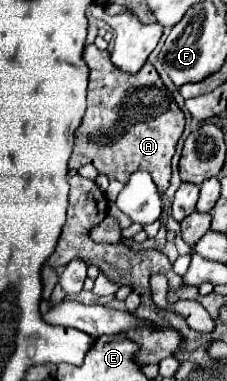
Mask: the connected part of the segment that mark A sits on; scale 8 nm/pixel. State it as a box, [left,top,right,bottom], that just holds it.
[68,44,184,194]

